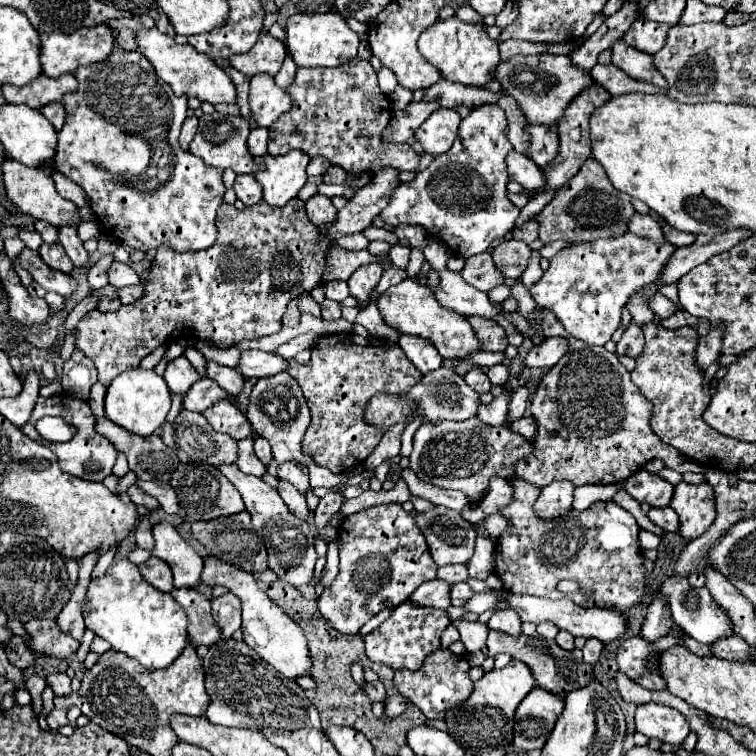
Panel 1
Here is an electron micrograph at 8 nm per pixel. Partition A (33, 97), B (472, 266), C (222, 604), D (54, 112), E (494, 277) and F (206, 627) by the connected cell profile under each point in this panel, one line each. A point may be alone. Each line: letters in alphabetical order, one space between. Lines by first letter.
A
B E
C
D
F

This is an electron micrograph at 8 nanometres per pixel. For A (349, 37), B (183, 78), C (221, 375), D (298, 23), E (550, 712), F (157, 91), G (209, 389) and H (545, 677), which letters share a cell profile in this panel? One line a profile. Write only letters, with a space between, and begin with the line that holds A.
A D
B
C
E
F
G
H

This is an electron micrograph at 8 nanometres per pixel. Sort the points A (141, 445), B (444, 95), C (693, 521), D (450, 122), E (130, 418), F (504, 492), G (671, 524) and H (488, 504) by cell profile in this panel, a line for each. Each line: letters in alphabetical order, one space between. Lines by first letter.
A
B
C
D
E
F H
G

